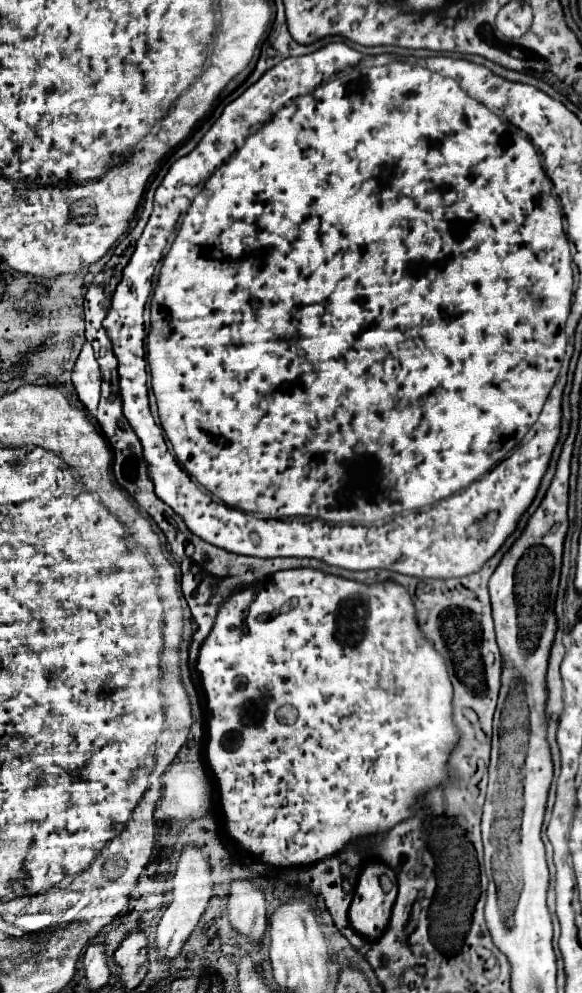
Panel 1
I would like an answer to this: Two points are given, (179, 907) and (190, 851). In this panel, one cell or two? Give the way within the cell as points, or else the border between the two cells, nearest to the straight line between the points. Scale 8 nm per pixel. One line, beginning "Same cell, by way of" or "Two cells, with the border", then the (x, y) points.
Same cell, by way of (185, 879)

